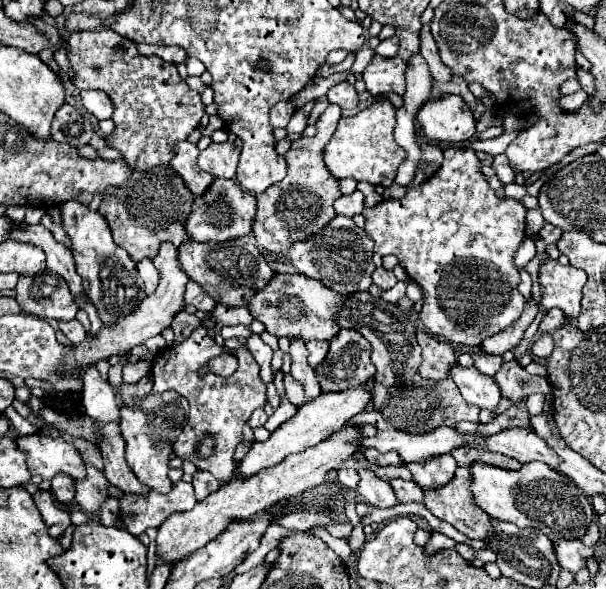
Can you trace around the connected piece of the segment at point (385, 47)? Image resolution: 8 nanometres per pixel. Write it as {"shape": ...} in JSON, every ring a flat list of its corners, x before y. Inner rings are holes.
{"shape":[[391,36,391,38,381,40,381,44,375,48,375,52,379,56,393,56,393,54,397,54,397,48,399,48,399,40,397,40,397,36]]}

